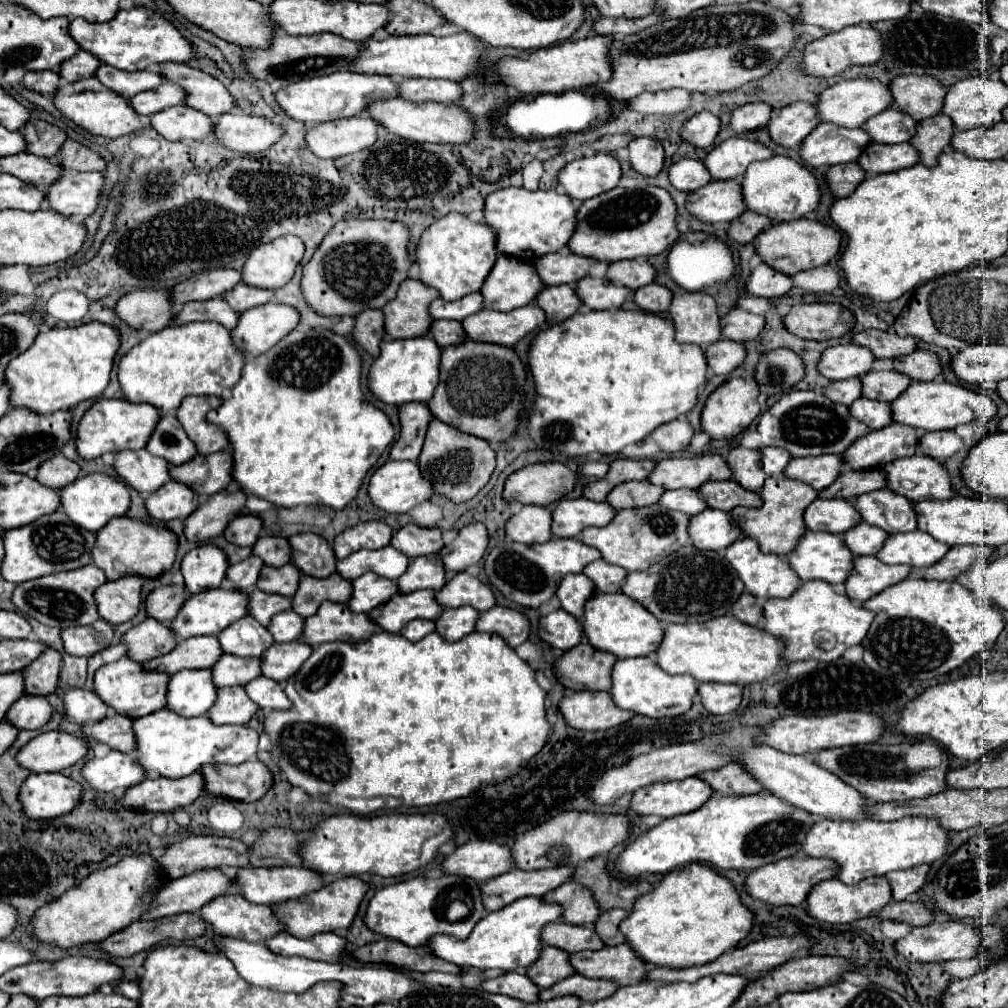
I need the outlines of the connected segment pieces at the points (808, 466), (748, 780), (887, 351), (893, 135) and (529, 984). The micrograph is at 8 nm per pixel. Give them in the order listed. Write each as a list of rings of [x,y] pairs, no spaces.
[[[839,455],[833,457],[803,457],[803,459],[791,459],[785,467],[787,479],[799,479],[813,489],[821,491],[829,487],[837,475],[841,473],[843,461]]]
[[[731,763],[725,765],[717,771],[707,771],[699,775],[701,779],[705,779],[715,791],[725,793],[725,795],[751,795],[751,793],[759,793],[763,791],[763,785],[757,783],[757,779],[745,771],[739,763]]]
[[[869,329],[867,333],[855,333],[851,339],[859,347],[869,347],[875,359],[895,359],[909,355],[917,349],[915,341],[911,337],[899,337],[899,335],[887,335],[879,329]]]
[[[889,107],[865,121],[863,129],[871,135],[875,143],[903,143],[913,137],[915,125],[917,123],[909,115]]]
[[[503,973],[495,979],[483,981],[483,989],[489,993],[501,993],[515,999],[521,999],[525,1003],[535,1003],[539,999],[539,987],[533,985],[533,981],[525,973]]]

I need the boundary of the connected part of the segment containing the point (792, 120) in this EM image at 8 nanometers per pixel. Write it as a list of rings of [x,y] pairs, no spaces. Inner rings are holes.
[[[791,103],[771,115],[769,137],[781,147],[797,147],[819,123],[817,111],[809,103]]]

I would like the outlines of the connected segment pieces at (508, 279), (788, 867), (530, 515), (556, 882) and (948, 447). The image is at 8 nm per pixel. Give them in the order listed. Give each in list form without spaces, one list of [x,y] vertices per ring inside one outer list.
[[[499,255],[495,267],[485,279],[485,285],[481,287],[483,307],[495,311],[525,307],[535,299],[541,287],[543,283],[535,273],[533,263],[509,255]]]
[[[799,853],[795,857],[785,857],[773,865],[763,865],[761,869],[751,871],[747,875],[745,889],[751,897],[771,905],[803,905],[811,887],[823,879],[833,879],[833,873],[837,873],[837,865],[833,865],[833,861],[821,861],[819,857],[801,857]]]
[[[525,505],[521,511],[509,517],[505,533],[511,541],[523,545],[545,543],[551,539],[551,511],[547,507]]]
[[[567,865],[539,871],[511,869],[501,877],[489,879],[481,885],[483,905],[487,911],[497,911],[521,897],[543,897],[547,893],[531,893],[531,891],[553,891],[565,881],[571,881],[573,871],[575,869],[569,869]]]
[[[933,431],[925,433],[919,439],[919,451],[933,459],[947,459],[955,455],[963,447],[963,439],[957,437],[953,431]]]

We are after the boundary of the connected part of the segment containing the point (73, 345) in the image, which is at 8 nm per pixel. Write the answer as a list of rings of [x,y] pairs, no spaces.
[[[103,323],[51,327],[49,331],[39,333],[35,343],[9,361],[5,369],[5,383],[11,389],[11,407],[25,407],[37,415],[45,415],[61,409],[67,411],[85,399],[99,397],[109,383],[117,349],[117,329]]]

